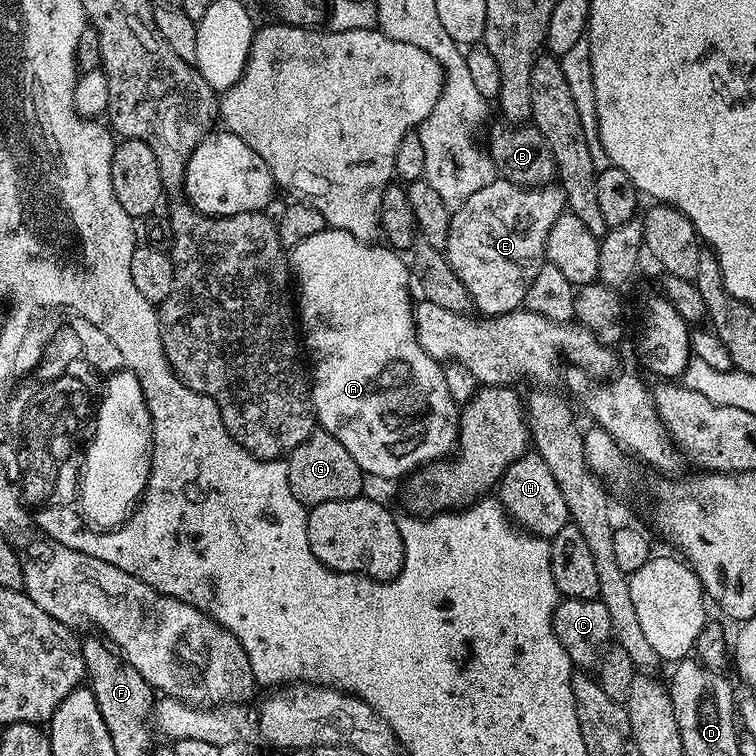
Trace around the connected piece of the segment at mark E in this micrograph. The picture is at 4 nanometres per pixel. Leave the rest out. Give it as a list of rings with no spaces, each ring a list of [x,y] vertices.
[[[497,178],[490,186],[482,186],[478,194],[470,194],[470,198],[466,198],[466,202],[452,212],[450,234],[442,251],[448,257],[454,274],[458,274],[458,282],[466,286],[472,307],[481,317],[510,314],[523,305],[530,282],[534,282],[538,270],[546,263],[546,238],[554,222],[558,222],[565,212],[564,192],[559,183],[523,188],[503,178]]]

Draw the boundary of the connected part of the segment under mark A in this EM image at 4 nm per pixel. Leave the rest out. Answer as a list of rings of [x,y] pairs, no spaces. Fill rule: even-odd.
[[[325,226],[318,234],[310,234],[310,238],[298,242],[290,250],[290,276],[294,281],[294,288],[300,291],[298,296],[298,328],[302,333],[302,344],[306,349],[307,359],[310,361],[310,391],[312,394],[312,408],[316,412],[317,425],[323,431],[329,432],[346,450],[350,450],[350,458],[358,462],[360,469],[369,477],[381,476],[384,480],[396,480],[407,477],[424,467],[425,464],[434,464],[453,455],[460,438],[461,409],[450,398],[450,390],[446,390],[446,378],[441,361],[434,360],[418,346],[416,337],[416,324],[412,321],[414,311],[414,296],[410,291],[410,268],[399,251],[387,246],[375,248],[375,243],[359,240],[346,230],[329,228]]]

